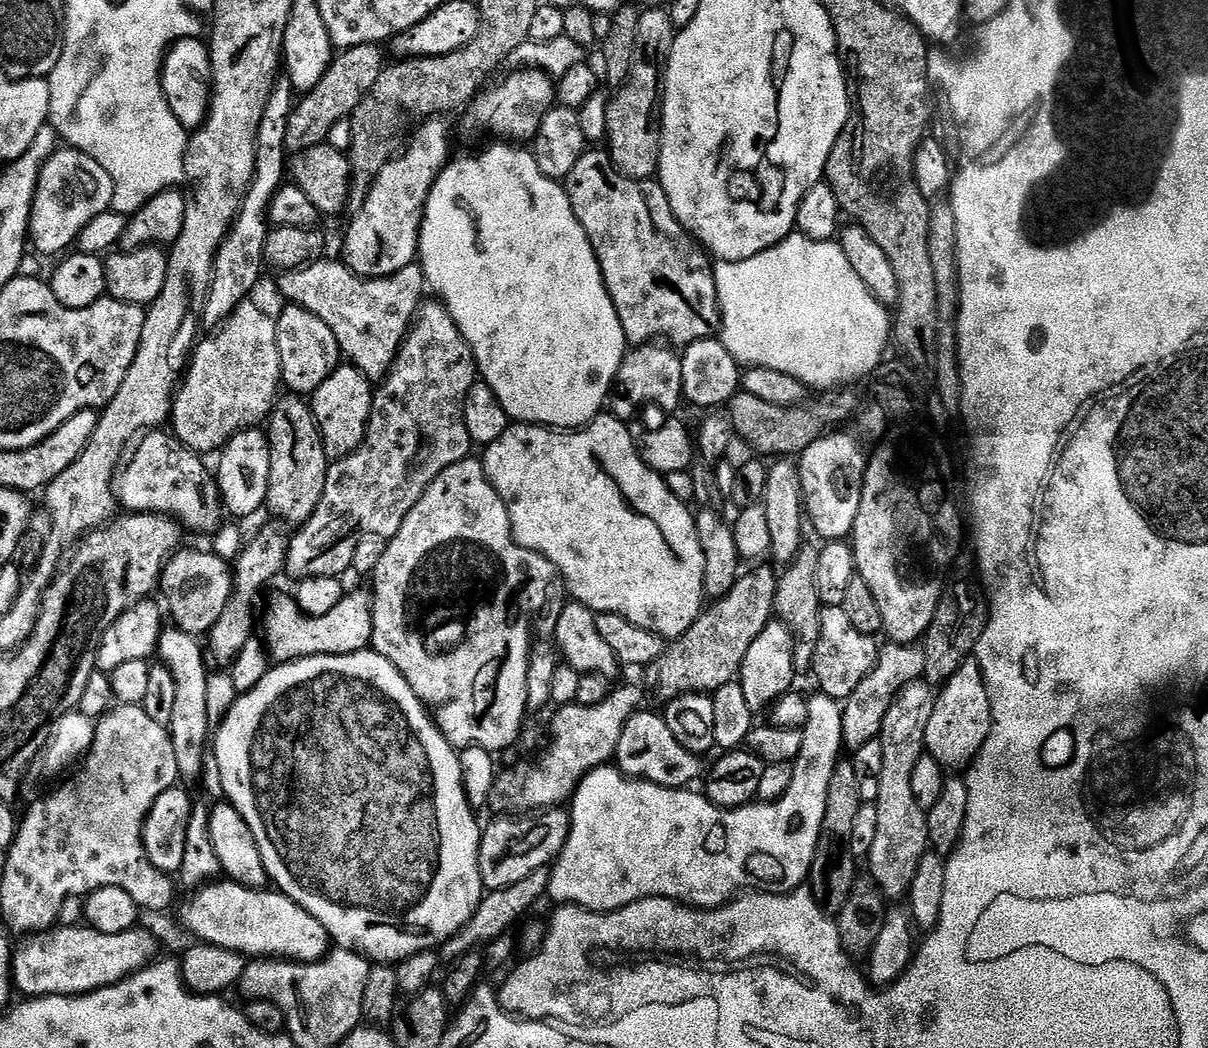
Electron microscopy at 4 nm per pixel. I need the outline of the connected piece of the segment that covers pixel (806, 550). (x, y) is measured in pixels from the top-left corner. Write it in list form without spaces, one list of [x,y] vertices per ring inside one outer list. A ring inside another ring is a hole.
[[[815,534],[805,537],[797,547],[799,550],[794,564],[777,581],[774,612],[779,623],[785,625],[794,638],[794,666],[800,676],[811,673],[816,644],[821,636],[822,605],[817,592],[817,570],[826,544],[827,541]]]

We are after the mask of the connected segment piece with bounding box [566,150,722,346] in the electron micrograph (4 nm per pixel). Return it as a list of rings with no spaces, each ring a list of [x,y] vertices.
[[[588,150],[582,158],[578,158],[578,166],[570,170],[566,191],[578,222],[582,222],[582,230],[586,230],[600,259],[604,285],[614,302],[614,310],[622,322],[624,339],[629,345],[648,346],[653,342],[667,342],[672,346],[687,346],[695,340],[713,339],[721,331],[720,298],[713,265],[708,265],[709,253],[676,221],[664,187],[659,182],[655,179],[631,180],[616,170],[607,151]]]

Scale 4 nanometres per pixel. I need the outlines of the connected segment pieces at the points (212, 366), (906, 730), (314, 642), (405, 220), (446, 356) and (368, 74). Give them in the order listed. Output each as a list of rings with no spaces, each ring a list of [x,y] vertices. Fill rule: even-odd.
[[[252,303],[240,304],[227,317],[228,325],[217,336],[212,336],[209,340],[201,339],[197,343],[183,377],[182,387],[174,397],[170,417],[171,431],[186,448],[197,454],[219,453],[237,432],[263,425],[277,407],[276,391],[281,391],[282,377],[276,320],[268,317],[258,305]]]
[[[926,682],[920,696],[912,696],[912,692],[908,692],[908,696],[897,696],[900,708],[892,705],[884,720],[884,762],[880,771],[878,798],[874,805],[874,832],[880,836],[880,844],[871,844],[876,847],[876,868],[880,868],[880,872],[912,872],[912,864],[917,864],[916,856],[924,856],[920,848],[930,848],[928,817],[925,809],[914,798],[912,779],[914,766],[918,766],[920,757],[926,752],[926,726],[930,726],[930,714],[934,714],[936,697],[933,685]]]
[[[356,592],[341,598],[330,614],[310,616],[293,597],[291,600],[288,596],[276,596],[269,602],[268,613],[264,616],[264,636],[267,655],[276,664],[288,664],[311,656],[345,656],[362,652],[372,643],[372,601],[367,595],[364,597]]]
[[[433,118],[421,123],[411,133],[402,154],[390,161],[374,177],[372,187],[367,189],[364,203],[359,205],[361,214],[368,214],[368,224],[376,226],[378,220],[384,224],[414,224],[414,240],[420,240],[420,227],[424,224],[424,207],[441,172],[448,167],[448,128],[445,121]]]
[[[421,303],[418,319],[405,339],[398,363],[390,378],[385,379],[380,386],[384,388],[375,389],[364,443],[352,455],[329,463],[328,481],[321,498],[324,508],[316,508],[320,513],[320,524],[305,524],[291,537],[296,544],[312,544],[312,528],[320,528],[320,532],[324,532],[320,548],[312,544],[312,552],[304,556],[308,572],[331,572],[335,577],[340,576],[336,571],[336,560],[332,560],[332,548],[336,548],[336,544],[328,544],[328,540],[336,540],[336,536],[340,536],[340,568],[347,573],[352,568],[356,547],[360,544],[360,535],[384,536],[383,538],[396,536],[406,514],[414,510],[414,506],[434,482],[434,478],[438,478],[442,470],[469,459],[471,452],[468,451],[473,451],[474,445],[464,421],[464,403],[466,394],[478,380],[476,360],[472,357],[471,346],[458,330],[454,318],[443,303],[428,303]]]
[[[363,44],[357,48],[343,49],[333,59],[326,70],[322,82],[303,97],[304,100],[293,107],[290,122],[286,126],[285,149],[289,153],[299,154],[327,141],[330,130],[339,120],[347,120],[354,109],[362,102],[364,95],[378,82],[380,73],[386,67],[386,59],[375,44]]]

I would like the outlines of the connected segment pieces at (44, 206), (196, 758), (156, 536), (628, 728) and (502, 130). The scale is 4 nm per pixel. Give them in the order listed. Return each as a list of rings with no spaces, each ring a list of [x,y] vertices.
[[[60,146],[57,147],[56,151],[52,153],[52,156],[50,159],[48,159],[48,161],[46,163],[44,163],[44,165],[42,166],[42,170],[40,171],[40,177],[38,178],[38,186],[36,187],[36,197],[34,198],[34,202],[32,203],[32,223],[30,225],[30,244],[32,247],[32,244],[34,247],[37,248],[38,251],[40,252],[45,252],[46,255],[48,256],[52,256],[55,254],[55,252],[60,252],[63,253],[65,250],[68,249],[64,249],[63,248],[68,248],[73,245],[75,245],[77,243],[78,237],[80,235],[80,232],[83,230],[84,227],[87,226],[88,223],[90,223],[90,221],[94,218],[98,218],[99,215],[101,215],[102,213],[109,211],[109,209],[112,208],[112,179],[110,178],[110,174],[106,174],[106,170],[102,170],[102,166],[98,166],[98,162],[94,162],[94,158],[90,158],[90,154],[86,154],[85,152],[80,152],[78,151],[77,148],[69,148],[67,146]]]
[[[168,628],[161,633],[158,654],[166,662],[169,675],[175,678],[176,699],[172,718],[168,725],[174,742],[175,757],[179,770],[188,770],[186,762],[206,762],[206,744],[210,742],[212,729],[207,714],[207,692],[210,674],[206,672],[200,642],[187,632]]]
[[[133,513],[125,516],[125,519],[116,522],[118,532],[114,534],[114,538],[118,540],[118,556],[122,556],[124,562],[126,558],[130,558],[130,564],[124,564],[124,572],[126,568],[130,568],[130,576],[124,578],[130,580],[118,580],[116,586],[116,610],[123,611],[131,608],[138,600],[149,597],[151,591],[157,589],[168,557],[180,544],[177,523],[173,519],[155,513]]]
[[[637,710],[626,722],[622,730],[622,738],[616,747],[614,757],[619,771],[634,780],[648,780],[663,788],[687,789],[700,776],[701,757],[695,756],[676,741],[670,734],[670,726],[666,726],[663,715]]]
[[[524,66],[519,70],[521,72],[510,73],[501,84],[493,83],[487,90],[481,91],[467,105],[463,113],[466,131],[473,132],[476,136],[513,136],[516,139],[513,141],[516,142],[524,142],[520,140],[527,136],[528,139],[535,137],[542,118],[557,103],[557,85],[553,77],[541,68]]]

